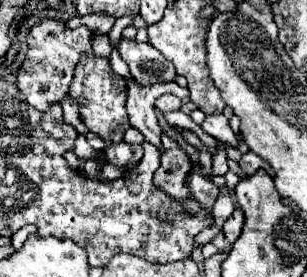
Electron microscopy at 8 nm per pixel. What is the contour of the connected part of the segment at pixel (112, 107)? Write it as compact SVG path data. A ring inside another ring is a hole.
M87 52L79 58L73 82L69 86L69 96L73 96L79 102L79 116L89 132L101 136L107 144L117 144L123 140L123 134L129 128L127 112L125 112L125 96L127 96L127 84L125 80L113 72L109 58L95 56L93 52Z

